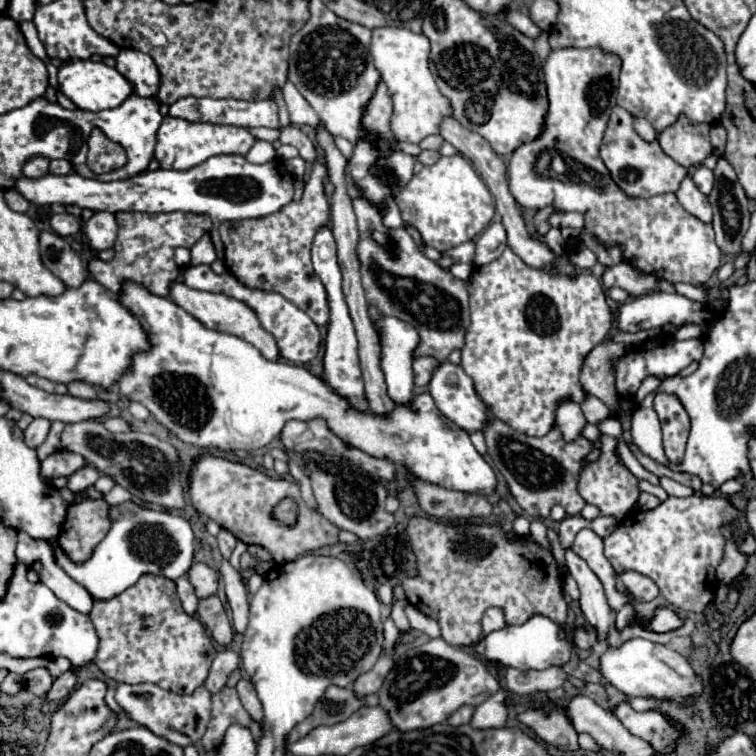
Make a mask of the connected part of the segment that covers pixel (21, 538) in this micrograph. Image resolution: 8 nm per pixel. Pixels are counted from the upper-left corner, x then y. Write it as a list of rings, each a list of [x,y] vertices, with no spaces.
[[[18,534],[16,556],[18,562],[24,562],[28,568],[34,568],[40,576],[40,582],[44,582],[62,602],[66,602],[68,606],[82,614],[90,614],[92,610],[90,594],[84,590],[84,586],[74,582],[60,568],[50,542],[28,538],[28,534]]]

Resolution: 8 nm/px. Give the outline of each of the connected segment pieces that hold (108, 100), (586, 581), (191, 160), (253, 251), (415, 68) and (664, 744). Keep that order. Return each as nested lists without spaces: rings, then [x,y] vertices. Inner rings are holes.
[[[72,60],[58,68],[58,90],[66,98],[70,98],[78,108],[100,112],[122,104],[132,94],[132,84],[116,68],[110,68],[104,62]]]
[[[570,548],[566,550],[566,566],[570,576],[578,582],[580,588],[580,610],[588,624],[596,626],[598,640],[604,640],[608,636],[608,628],[612,626],[614,618],[610,614],[610,606],[606,602],[604,586],[596,578],[596,574],[590,570],[590,566],[574,554]]]
[[[166,116],[158,128],[158,142],[156,142],[156,160],[162,168],[172,170],[188,170],[210,156],[218,154],[240,154],[246,156],[246,152],[252,148],[254,138],[248,134],[246,128],[238,126],[220,126],[220,124],[204,124],[204,122],[188,122],[182,118]]]
[[[326,158],[314,164],[312,176],[304,186],[300,202],[290,202],[284,210],[262,218],[222,222],[220,236],[226,246],[226,268],[246,286],[280,292],[286,300],[304,310],[318,326],[328,324],[328,294],[310,262],[310,246],[316,230],[328,222],[330,204],[324,196],[323,180],[328,176]],[[316,202],[316,204],[314,204]]]
[[[374,28],[370,52],[374,58],[374,66],[382,76],[382,82],[388,88],[388,94],[394,104],[390,130],[394,132],[396,140],[414,142],[418,144],[424,136],[438,134],[438,124],[442,116],[450,116],[452,108],[450,102],[438,92],[438,86],[432,78],[428,66],[430,42],[424,34],[412,34],[404,28]]]
[[[620,702],[612,714],[626,726],[626,730],[646,740],[658,754],[674,754],[678,740],[686,734],[676,720],[662,710],[636,712],[628,702]]]

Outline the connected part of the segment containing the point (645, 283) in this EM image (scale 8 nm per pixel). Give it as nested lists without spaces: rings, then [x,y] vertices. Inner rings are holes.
[[[620,262],[616,266],[606,268],[602,274],[604,288],[624,288],[628,294],[644,294],[644,290],[672,290],[672,284],[666,280],[658,280],[656,276],[640,276],[628,262]]]

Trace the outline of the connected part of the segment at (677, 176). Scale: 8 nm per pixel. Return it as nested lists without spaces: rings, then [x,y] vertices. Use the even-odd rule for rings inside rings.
[[[614,106],[604,132],[604,140],[610,140],[610,142],[602,144],[600,148],[602,162],[606,164],[612,180],[630,198],[650,198],[656,194],[676,192],[680,188],[680,182],[688,176],[688,170],[678,162],[674,162],[670,156],[666,156],[658,146],[658,142],[644,142],[636,134],[632,120],[634,116],[628,110]]]

